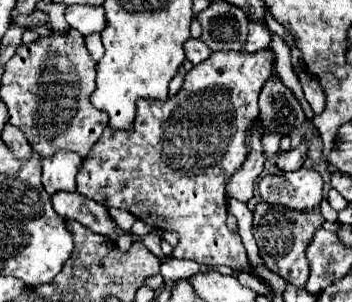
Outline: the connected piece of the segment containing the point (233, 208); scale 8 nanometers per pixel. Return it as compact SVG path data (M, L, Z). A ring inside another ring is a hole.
M228 198L228 212L236 216L238 223L238 234L240 235L243 245L246 249L249 262L253 265L263 265L263 260L259 255L255 238L253 236L253 214L245 203L236 199Z

